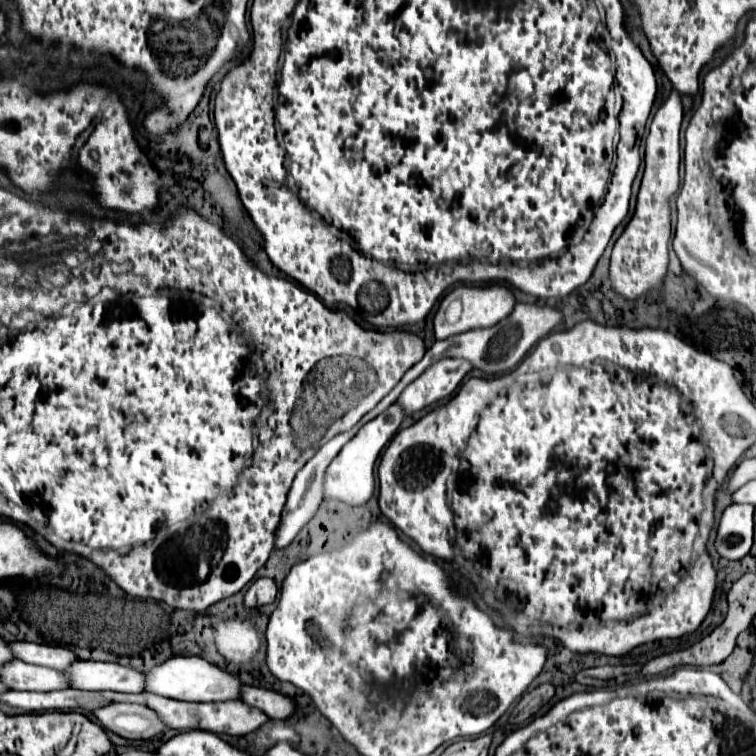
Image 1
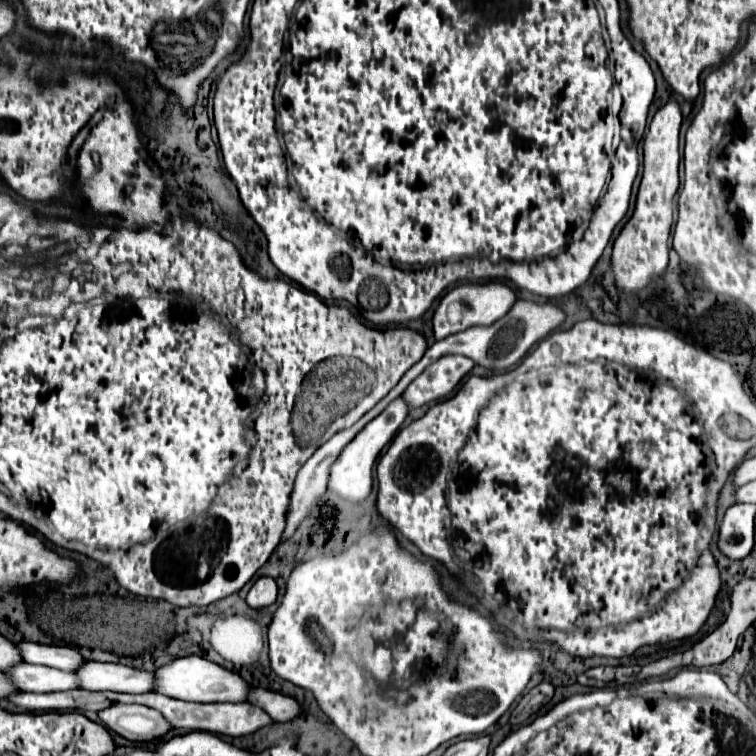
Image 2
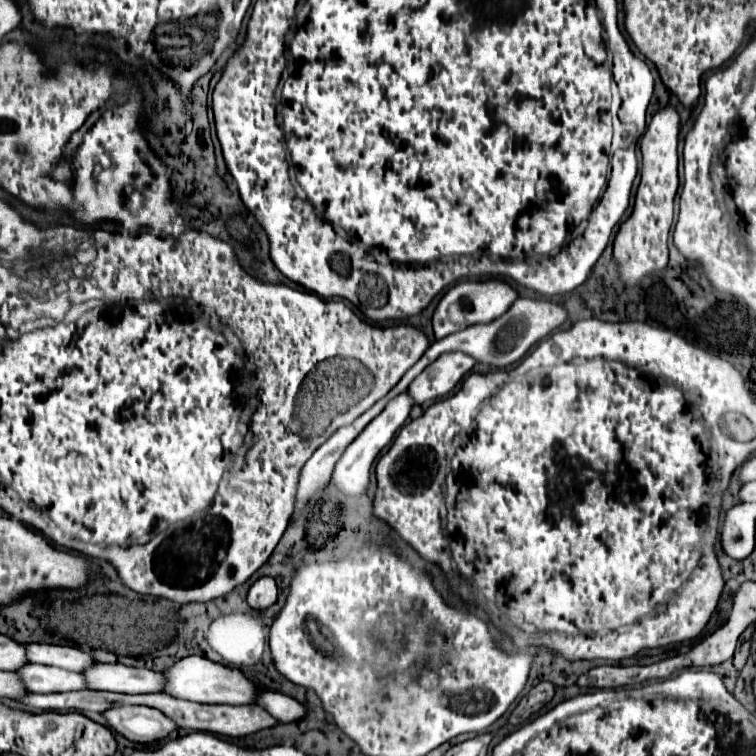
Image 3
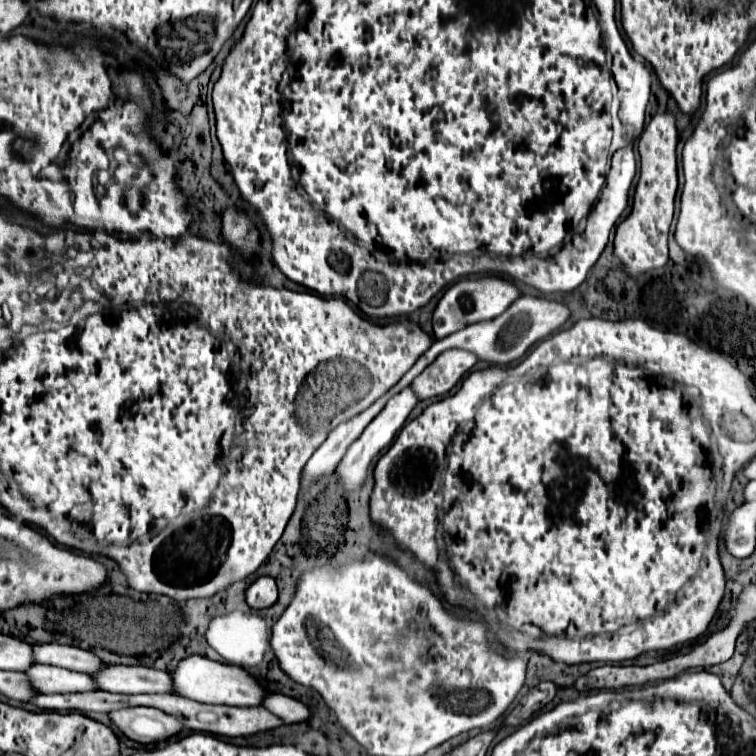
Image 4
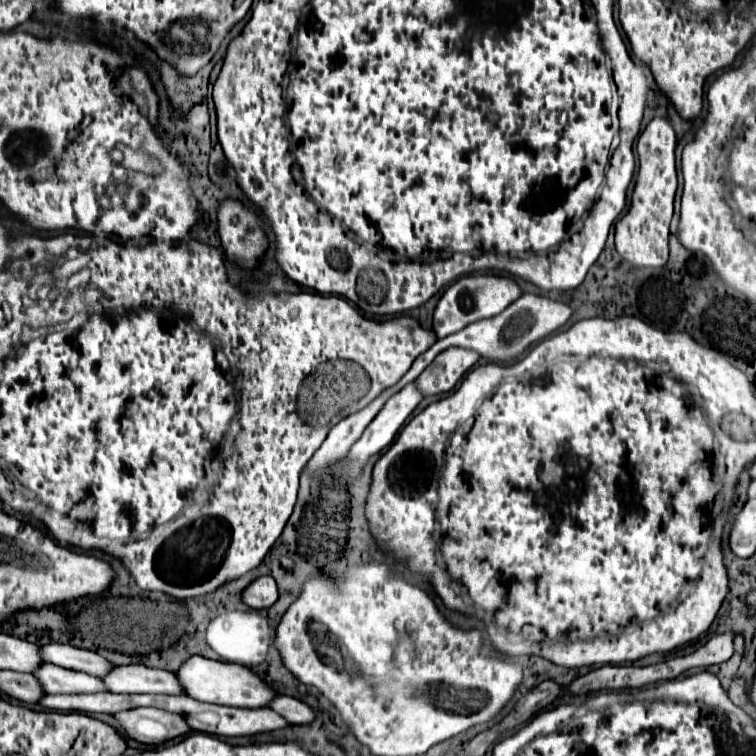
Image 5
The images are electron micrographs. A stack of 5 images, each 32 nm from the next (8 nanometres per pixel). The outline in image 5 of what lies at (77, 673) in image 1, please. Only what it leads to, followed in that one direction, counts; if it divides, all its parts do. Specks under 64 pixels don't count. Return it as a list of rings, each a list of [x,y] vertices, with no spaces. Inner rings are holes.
[[[144,664],[116,666],[108,676],[102,678],[110,692],[122,694],[184,694],[184,688],[176,672],[148,668]]]

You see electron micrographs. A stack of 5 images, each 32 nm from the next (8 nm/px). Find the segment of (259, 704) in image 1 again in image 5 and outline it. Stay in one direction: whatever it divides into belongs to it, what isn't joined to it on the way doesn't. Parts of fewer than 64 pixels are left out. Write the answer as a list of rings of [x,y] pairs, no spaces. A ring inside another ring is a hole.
[[[278,696],[276,700],[272,700],[270,708],[284,716],[290,724],[312,724],[316,718],[316,712],[308,704],[290,696]]]

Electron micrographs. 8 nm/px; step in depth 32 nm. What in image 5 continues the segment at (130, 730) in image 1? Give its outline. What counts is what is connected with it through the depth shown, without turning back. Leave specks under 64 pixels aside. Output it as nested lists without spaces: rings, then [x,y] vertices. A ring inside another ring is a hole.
[[[134,708],[118,712],[116,720],[122,724],[124,732],[130,738],[154,746],[192,732],[184,716],[158,708]]]

